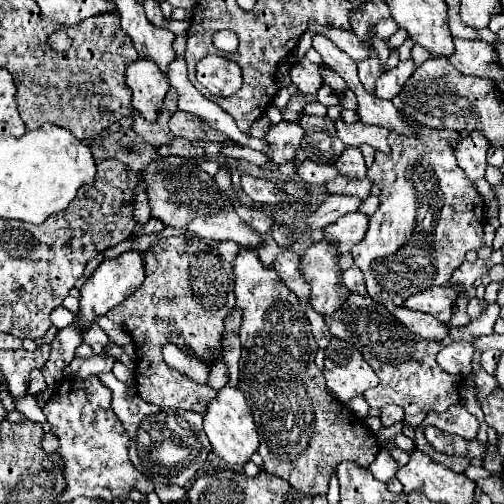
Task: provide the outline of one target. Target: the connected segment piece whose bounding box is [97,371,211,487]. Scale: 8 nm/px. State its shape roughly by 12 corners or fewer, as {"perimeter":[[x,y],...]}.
{"perimeter":[[99,373],[153,483],[187,487],[211,451],[199,413],[129,397]]}

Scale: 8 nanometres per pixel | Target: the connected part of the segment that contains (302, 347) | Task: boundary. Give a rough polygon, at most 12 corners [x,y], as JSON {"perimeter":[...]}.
{"perimeter":[[233,263],[263,469],[327,495],[377,437],[325,391],[297,295]]}

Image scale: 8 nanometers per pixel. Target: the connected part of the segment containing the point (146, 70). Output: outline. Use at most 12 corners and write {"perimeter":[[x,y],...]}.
{"perimeter":[[135,61],[125,83],[133,109],[157,119],[169,79],[153,61]]}

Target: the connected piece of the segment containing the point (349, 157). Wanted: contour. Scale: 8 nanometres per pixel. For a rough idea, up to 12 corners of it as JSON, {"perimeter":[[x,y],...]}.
{"perimeter":[[357,147],[337,159],[339,175],[365,179],[367,167]]}

